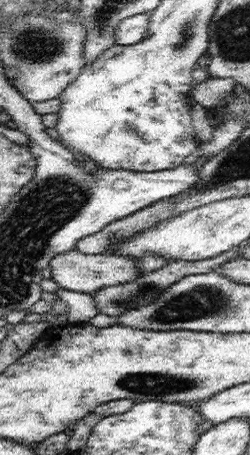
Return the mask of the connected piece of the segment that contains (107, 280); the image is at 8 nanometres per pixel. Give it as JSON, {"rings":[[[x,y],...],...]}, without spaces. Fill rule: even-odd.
{"rings":[[[71,249],[68,253],[59,253],[50,260],[51,278],[62,289],[94,294],[103,287],[112,287],[121,283],[128,283],[140,277],[142,272],[136,258],[116,254],[86,255],[80,250]]]}

